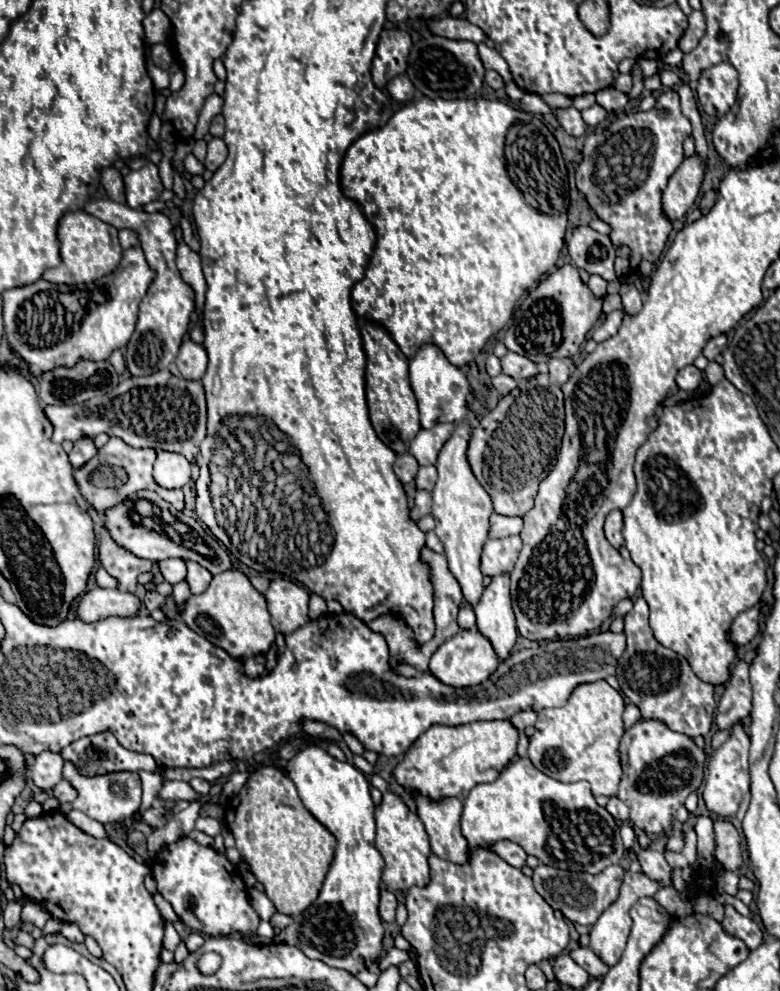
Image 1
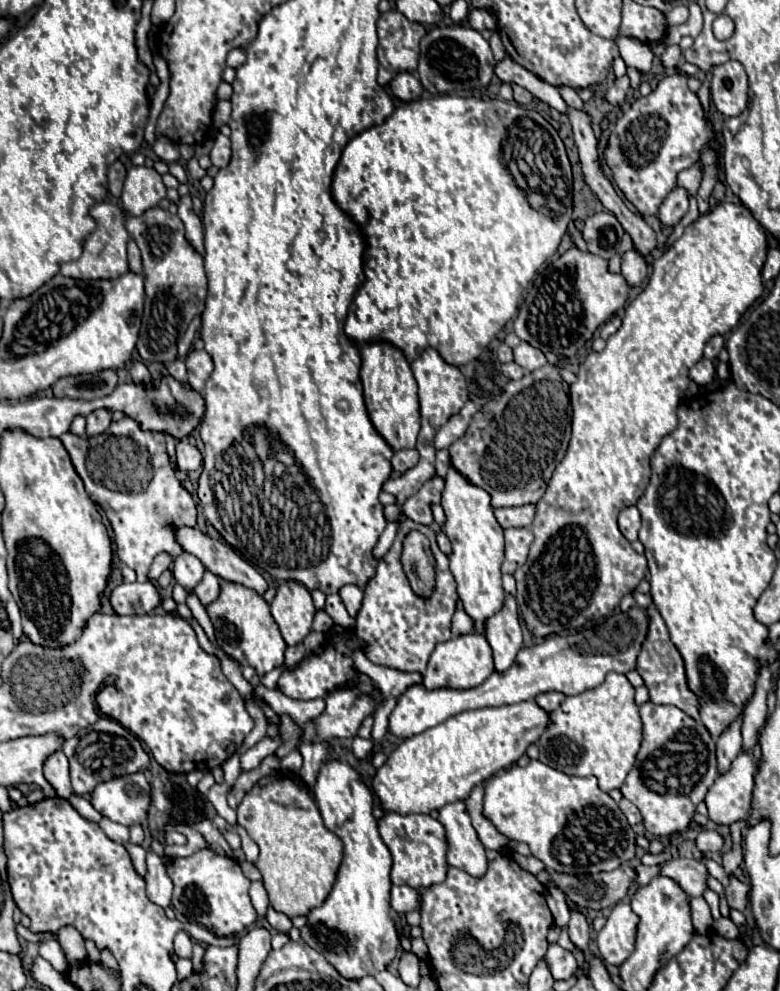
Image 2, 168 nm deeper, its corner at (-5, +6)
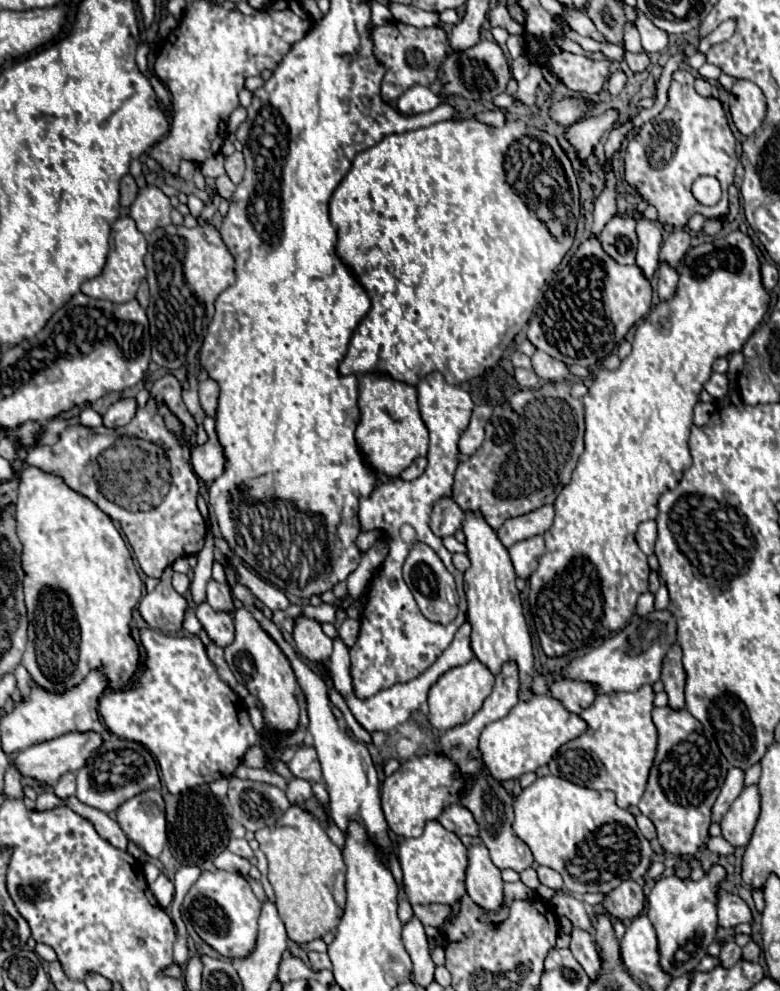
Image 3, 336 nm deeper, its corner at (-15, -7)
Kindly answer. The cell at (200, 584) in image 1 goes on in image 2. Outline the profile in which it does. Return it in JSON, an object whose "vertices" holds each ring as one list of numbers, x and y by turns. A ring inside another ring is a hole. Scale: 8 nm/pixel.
{"vertices":[[207,571,205,577,203,577,203,581,201,581,193,591,197,593,201,605,207,607,207,605,213,603,213,601,217,599,217,595,219,595,219,577,213,575,211,571]]}

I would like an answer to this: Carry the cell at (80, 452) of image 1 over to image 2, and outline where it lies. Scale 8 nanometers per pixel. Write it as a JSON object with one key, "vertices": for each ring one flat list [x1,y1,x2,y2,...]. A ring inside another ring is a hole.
{"vertices":[[97,409,87,415,87,435,99,435,109,429,111,423,111,411,109,409]]}

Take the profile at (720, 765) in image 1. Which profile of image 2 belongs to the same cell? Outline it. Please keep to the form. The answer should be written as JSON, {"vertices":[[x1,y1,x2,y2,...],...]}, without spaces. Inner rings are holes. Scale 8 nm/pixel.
{"vertices":[[743,751,733,761,729,773,715,779,705,797,711,821,715,821,717,825,731,825,747,817,751,809,753,773,753,759,749,753]]}

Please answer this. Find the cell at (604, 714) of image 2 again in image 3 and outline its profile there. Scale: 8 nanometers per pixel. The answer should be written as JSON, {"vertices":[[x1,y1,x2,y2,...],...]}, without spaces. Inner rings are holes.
{"vertices":[[641,686,635,692,597,696,595,702,579,714,587,722,587,730,557,750,549,762,551,774,565,778,577,786,611,790,617,796,619,808,637,804,643,796,657,746,657,730,651,722,651,710,651,686]]}

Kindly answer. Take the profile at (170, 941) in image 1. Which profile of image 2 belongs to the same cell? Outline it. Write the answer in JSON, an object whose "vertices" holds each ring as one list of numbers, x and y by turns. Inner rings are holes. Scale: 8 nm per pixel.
{"vertices":[[179,931,175,935,175,955,177,957,185,957,191,959,191,951,193,951,193,941,185,931]]}

